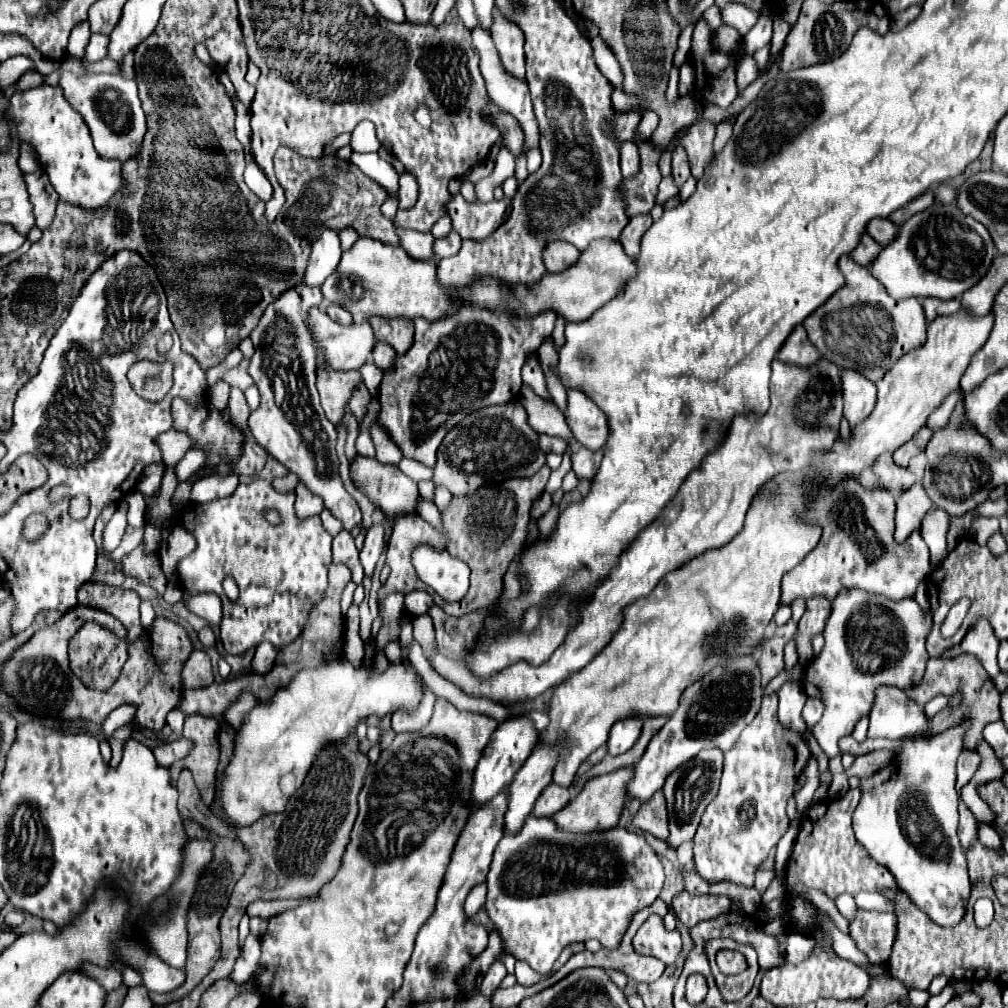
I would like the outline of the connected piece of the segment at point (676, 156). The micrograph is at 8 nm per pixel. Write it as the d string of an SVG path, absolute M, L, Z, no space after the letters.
M677 147L675 153L673 153L673 159L671 159L671 175L673 175L677 187L681 187L691 177L689 163L687 163L687 153L685 153L683 147Z

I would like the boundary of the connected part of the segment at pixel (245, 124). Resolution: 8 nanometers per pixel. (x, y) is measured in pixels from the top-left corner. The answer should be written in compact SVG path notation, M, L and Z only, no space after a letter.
M233 99L235 111L237 111L237 121L235 121L235 135L239 139L241 145L249 145L251 143L251 125L249 125L249 111L247 107L243 107L237 99Z

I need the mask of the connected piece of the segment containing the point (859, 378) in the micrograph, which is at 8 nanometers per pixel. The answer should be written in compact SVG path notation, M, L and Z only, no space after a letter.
M843 369L839 375L843 393L843 415L849 421L849 425L857 425L873 411L877 387L857 371Z

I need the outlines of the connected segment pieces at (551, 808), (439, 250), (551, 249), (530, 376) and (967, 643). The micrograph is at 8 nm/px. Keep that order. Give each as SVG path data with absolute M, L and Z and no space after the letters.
M551 783L545 787L545 791L539 795L533 807L535 817L551 817L559 809L563 809L571 799L571 793L567 787L561 787L557 783Z
M451 231L447 237L443 239L435 239L433 243L433 253L443 259L443 257L453 257L457 251L461 249L461 237L457 231Z
M551 241L549 245L545 245L543 263L549 273L559 273L559 271L565 271L569 265L573 265L577 257L579 257L579 251L567 241Z
M531 355L523 367L523 383L529 385L533 389L533 393L537 393L543 399L549 399L547 387L545 387L545 375L541 371L541 365L537 361L537 355Z
M977 621L977 625L967 633L967 637L959 645L959 653L971 653L975 655L981 665L985 665L985 671L991 679L995 679L1001 669L997 665L997 649L999 641L993 635L993 629L987 621Z

